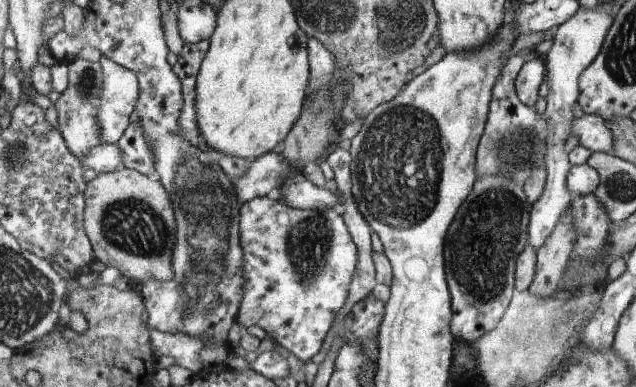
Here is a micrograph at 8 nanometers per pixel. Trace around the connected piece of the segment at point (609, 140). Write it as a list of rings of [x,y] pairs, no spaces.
[[[585,113],[582,118],[572,121],[570,135],[579,139],[578,145],[582,145],[591,152],[614,153],[615,140],[613,134],[602,117]]]

